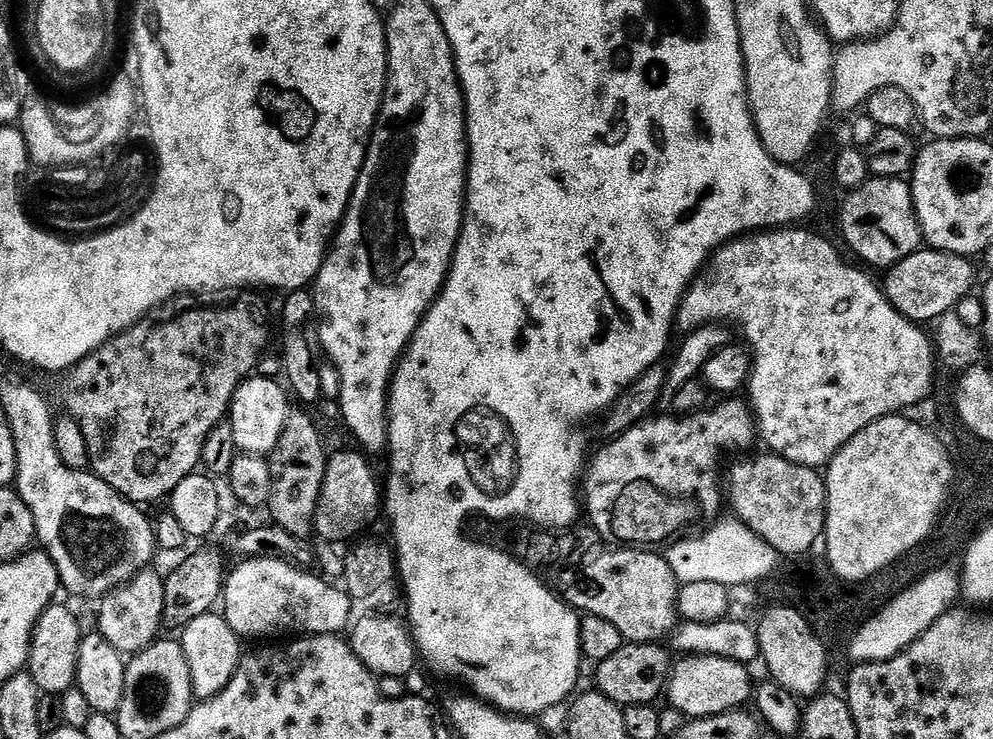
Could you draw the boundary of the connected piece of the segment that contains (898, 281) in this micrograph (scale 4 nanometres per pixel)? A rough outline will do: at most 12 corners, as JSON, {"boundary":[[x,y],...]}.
{"boundary":[[911,252],[882,291],[907,320],[953,311],[976,284],[967,256]]}

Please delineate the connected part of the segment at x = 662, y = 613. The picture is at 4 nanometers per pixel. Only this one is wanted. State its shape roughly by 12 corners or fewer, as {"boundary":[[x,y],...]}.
{"boundary":[[640,548],[606,602],[572,588],[575,611],[610,622],[627,643],[677,628],[671,561]]}

